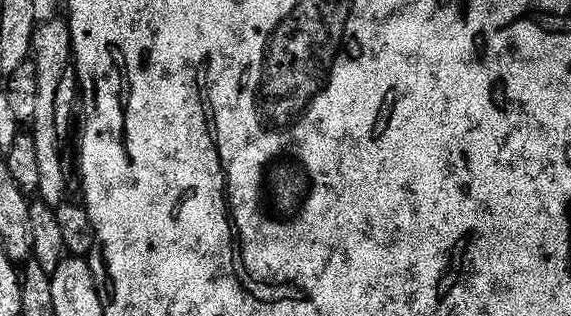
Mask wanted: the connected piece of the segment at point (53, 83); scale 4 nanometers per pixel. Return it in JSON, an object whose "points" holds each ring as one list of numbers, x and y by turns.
{"points":[[58,17,49,19,46,23,38,23,37,30,33,33,31,61,39,73,39,97,31,124,31,134,39,160,39,189,36,194,40,202,56,209,66,202,67,195,65,195,65,159,61,156,63,132,55,129,55,97,59,94,60,83,63,82,63,73,70,71,74,62,73,38,69,32,69,24,64,18]]}

